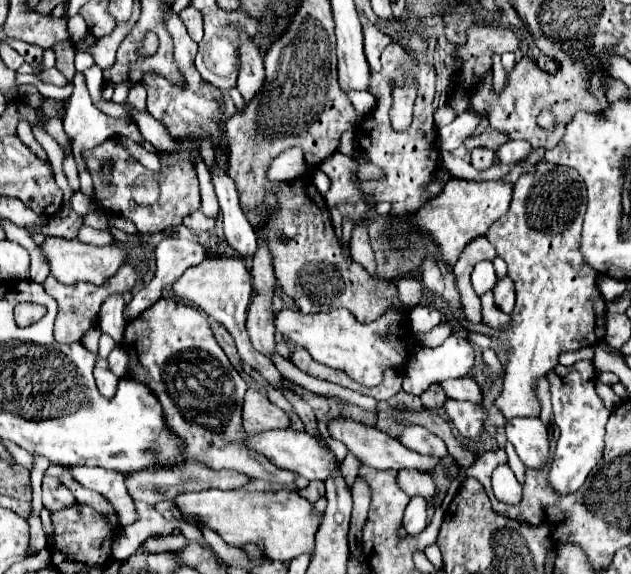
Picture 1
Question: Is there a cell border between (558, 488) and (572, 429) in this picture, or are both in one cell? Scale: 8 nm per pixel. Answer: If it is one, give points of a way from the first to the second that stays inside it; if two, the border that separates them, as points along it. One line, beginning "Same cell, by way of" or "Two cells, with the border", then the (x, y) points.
Same cell, by way of (569, 465), (563, 450)

